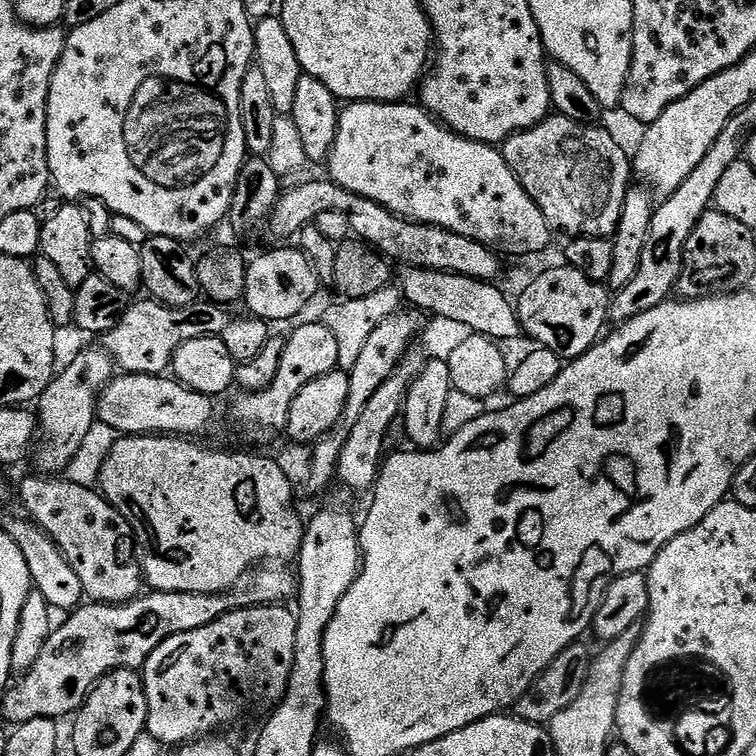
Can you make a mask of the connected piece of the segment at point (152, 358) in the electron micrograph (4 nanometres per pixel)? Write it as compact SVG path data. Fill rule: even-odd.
M151 298L143 299L137 304L136 301L129 303L119 322L102 336L104 351L111 356L113 365L124 374L137 372L159 376L167 373L182 342L190 342L190 338L223 337L230 323L229 309L223 304L213 304L207 298L195 300L193 304L181 308L171 308Z

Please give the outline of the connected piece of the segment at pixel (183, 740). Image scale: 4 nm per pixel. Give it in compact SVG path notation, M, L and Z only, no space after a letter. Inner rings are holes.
M263 604L261 608L239 608L233 612L227 612L222 618L210 622L210 626L202 626L199 630L186 630L182 634L174 634L158 646L150 654L150 658L144 663L142 679L146 690L146 702L148 703L148 727L149 734L155 738L161 746L179 746L191 744L194 740L210 737L221 730L228 730L231 724L244 720L247 716L256 716L259 712L271 713L272 709L283 700L286 694L286 686L290 682L290 670L294 666L294 638L296 637L296 614L291 607L273 606Z

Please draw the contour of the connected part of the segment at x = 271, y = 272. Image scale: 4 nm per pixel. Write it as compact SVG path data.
M299 247L276 248L273 252L262 253L256 261L253 259L249 263L243 303L248 304L249 310L252 311L249 313L255 319L265 322L295 321L295 316L315 298L319 288L322 288L322 282Z

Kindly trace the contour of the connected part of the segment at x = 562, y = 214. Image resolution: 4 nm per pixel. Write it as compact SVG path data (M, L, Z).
M559 114L549 115L548 119L543 120L541 124L535 124L533 128L528 128L524 132L515 132L509 140L505 140L502 145L502 151L508 168L518 178L520 185L526 190L526 194L530 194L530 198L538 206L538 210L542 210L542 214L546 218L546 222L557 233L565 232L565 237L575 238L577 236L602 236L605 238L611 238L616 234L616 227L620 221L620 215L622 214L622 206L624 205L624 199L628 193L630 187L630 181L628 181L628 175L631 177L634 172L633 165L630 163L630 156L624 153L624 148L611 136L610 133L604 129L604 126L593 126L591 124L579 124L574 122L570 118L561 116Z

